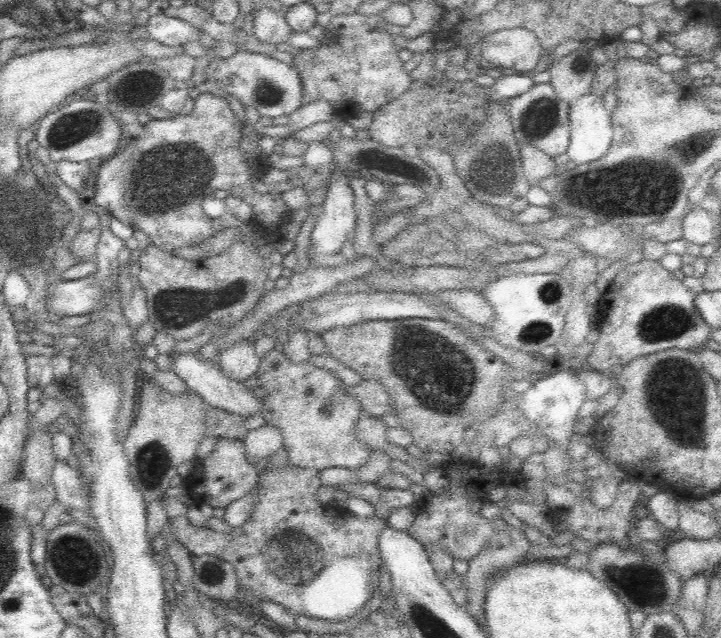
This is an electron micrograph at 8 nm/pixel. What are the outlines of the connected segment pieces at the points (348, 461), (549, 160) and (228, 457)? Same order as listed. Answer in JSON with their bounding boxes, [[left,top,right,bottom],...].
[[254,349,386,471],[518,140,560,186],[183,438,258,509]]

